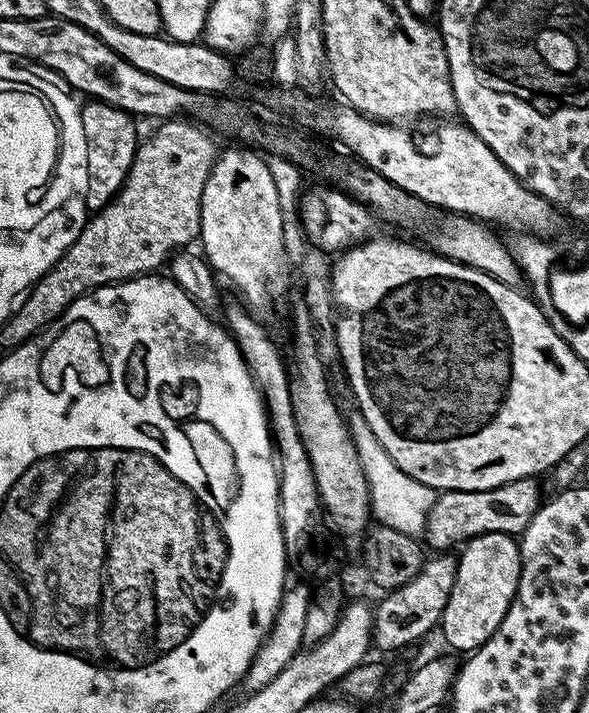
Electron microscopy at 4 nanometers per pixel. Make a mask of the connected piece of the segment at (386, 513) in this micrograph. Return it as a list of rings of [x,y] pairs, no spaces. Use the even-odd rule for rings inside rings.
[[[358,410],[347,413],[346,423],[356,443],[356,453],[362,462],[362,470],[368,479],[370,502],[372,503],[372,516],[376,524],[390,526],[390,530],[402,530],[402,534],[419,537],[424,531],[430,510],[434,506],[438,492],[430,486],[422,486],[422,482],[414,482],[410,474],[398,470],[394,458],[382,450],[382,442],[374,438],[374,430],[366,426],[366,418]]]

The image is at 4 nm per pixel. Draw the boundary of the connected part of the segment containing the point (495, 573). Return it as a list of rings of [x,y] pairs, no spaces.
[[[482,534],[463,545],[464,553],[459,553],[456,561],[454,586],[438,625],[450,647],[471,654],[498,630],[518,590],[520,550],[517,537],[506,534]]]

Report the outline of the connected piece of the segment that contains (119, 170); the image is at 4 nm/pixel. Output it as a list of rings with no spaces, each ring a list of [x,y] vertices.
[[[89,99],[81,107],[82,130],[86,134],[86,162],[88,163],[88,185],[86,186],[86,206],[89,213],[97,213],[116,197],[124,184],[136,157],[138,139],[136,124],[121,108],[112,108],[103,100]]]

